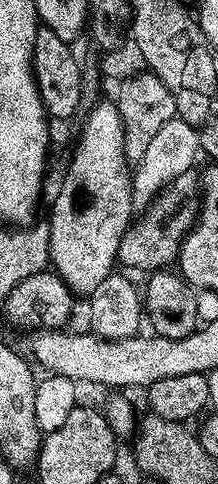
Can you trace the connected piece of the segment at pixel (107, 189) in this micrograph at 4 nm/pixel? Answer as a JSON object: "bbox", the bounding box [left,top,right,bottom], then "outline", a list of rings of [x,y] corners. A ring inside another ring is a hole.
{"bbox":[48,100,136,295],"outline":[[[113,100],[98,101],[90,109],[90,114],[86,117],[86,122],[82,125],[82,134],[78,137],[78,142],[74,145],[74,154],[70,157],[70,162],[66,165],[66,174],[62,177],[62,186],[58,189],[58,194],[54,197],[54,206],[50,209],[50,218],[48,224],[50,226],[50,265],[53,272],[57,273],[60,280],[70,288],[70,292],[75,295],[89,295],[96,291],[96,287],[100,287],[100,283],[104,283],[104,279],[108,279],[110,273],[115,272],[116,262],[118,260],[118,248],[120,247],[120,239],[124,239],[126,230],[132,224],[132,218],[136,213],[134,203],[134,194],[132,192],[132,177],[128,172],[128,162],[124,155],[124,123],[120,119],[120,111],[117,104]]]}

